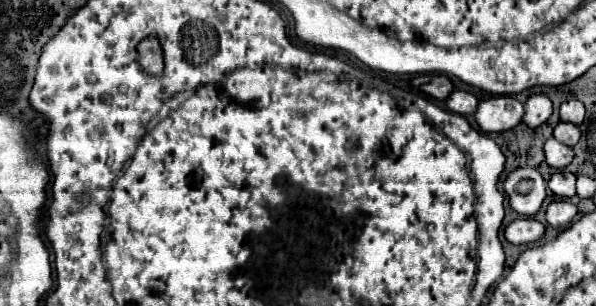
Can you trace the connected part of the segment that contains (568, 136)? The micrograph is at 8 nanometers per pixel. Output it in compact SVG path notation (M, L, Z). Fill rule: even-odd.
M558 123L554 129L554 139L564 143L566 147L574 147L580 139L580 129L572 123Z

